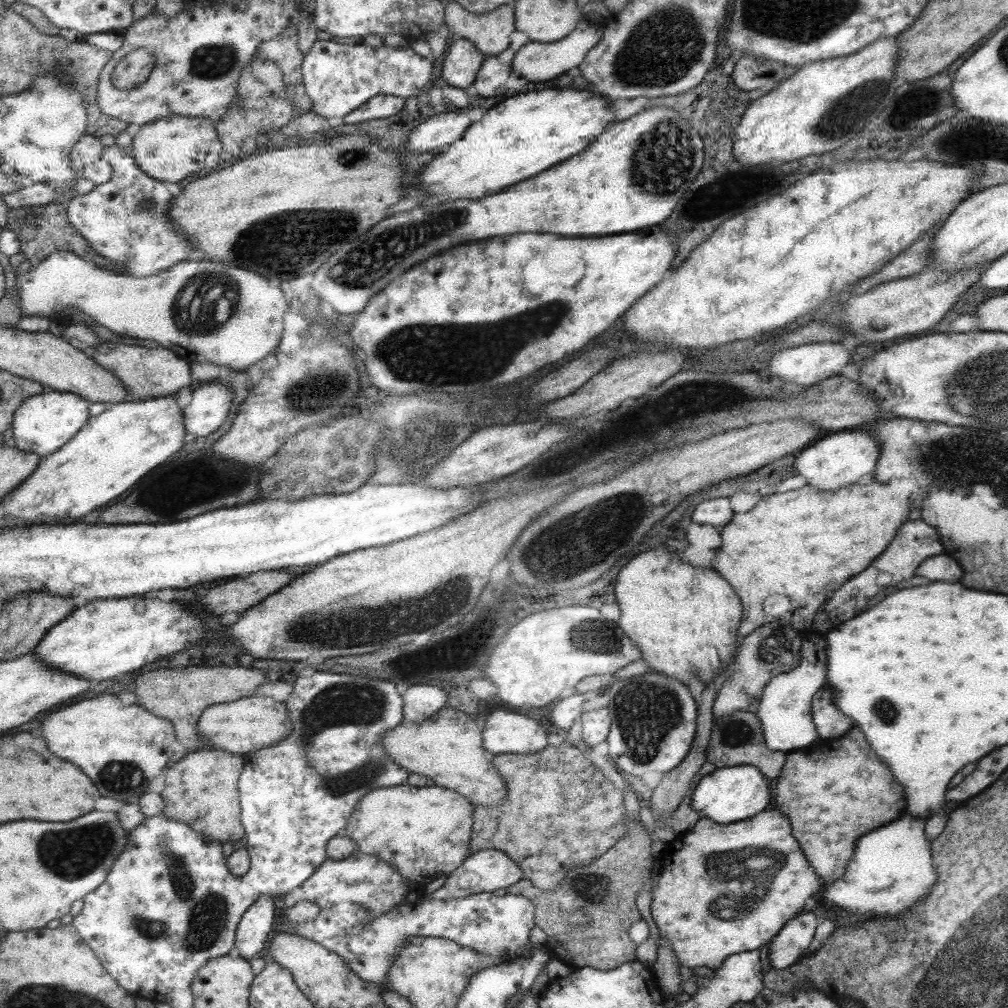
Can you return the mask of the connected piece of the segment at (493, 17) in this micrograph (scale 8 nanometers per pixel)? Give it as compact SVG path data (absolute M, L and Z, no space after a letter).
M446 1L444 5L444 28L449 38L461 37L470 40L485 57L496 57L497 54L503 53L503 50L508 48L511 34L515 31L512 4L501 5L497 9L481 14L465 10L455 1Z

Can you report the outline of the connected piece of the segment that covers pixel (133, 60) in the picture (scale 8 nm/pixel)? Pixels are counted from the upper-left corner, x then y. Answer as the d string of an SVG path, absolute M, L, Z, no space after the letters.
M135 49L116 66L113 74L114 85L119 90L131 90L142 85L150 76L155 58L149 49Z

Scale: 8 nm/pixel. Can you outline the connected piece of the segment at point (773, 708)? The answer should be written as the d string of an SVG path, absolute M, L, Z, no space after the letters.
M809 630L805 634L801 636L799 664L771 678L766 688L763 689L760 705L757 707L756 715L762 723L762 736L766 747L771 751L782 751L789 754L799 748L803 749L803 746L809 748L809 744L817 740L817 730L814 727L813 714L809 714L809 708L813 708L813 694L817 694L825 682L826 646L824 638L815 636L819 632L813 631L811 634Z

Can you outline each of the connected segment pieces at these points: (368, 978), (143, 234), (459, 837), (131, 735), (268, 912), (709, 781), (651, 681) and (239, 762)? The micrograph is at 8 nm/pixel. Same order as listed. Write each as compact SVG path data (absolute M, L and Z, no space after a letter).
M477 893L463 898L455 897L447 901L424 899L421 903L414 903L409 899L376 917L371 917L370 912L364 909L363 905L345 901L329 908L320 909L319 914L307 922L292 925L293 934L334 951L346 962L351 972L358 975L360 979L365 982L373 982L387 991L390 990L387 974L399 951L404 948L404 943L408 942L410 938L444 938L476 950L476 953L482 955L511 958L514 954L519 954L528 944L529 929L533 925L533 910L533 904L529 899L510 893L505 893L501 897L494 896L492 893Z
M106 146L103 160L113 165L111 184L96 185L89 194L73 197L65 206L71 224L93 245L97 254L117 262L131 277L147 278L169 269L191 250L165 218L175 191L145 174L135 162L131 148Z
M405 782L397 786L377 788L367 793L366 797L355 807L354 813L347 821L346 828L342 829L340 834L341 837L353 839L355 851L375 855L385 862L391 862L391 866L395 866L399 874L416 885L420 882L430 882L442 876L449 876L470 856L473 815L473 806L458 791L435 785L416 787Z
M103 694L53 712L45 717L41 728L55 754L81 766L103 796L124 804L130 803L136 792L142 794L147 784L167 766L175 734L171 722L165 718L157 718L137 704L123 706L111 694Z
M271 896L259 897L242 914L238 922L234 946L239 952L239 958L246 958L249 961L265 948L265 944L268 944L267 936L271 932L271 922L273 922Z
M748 765L716 769L713 773L703 776L690 795L693 811L721 825L745 821L746 818L763 812L763 808L769 804L767 782L763 780L758 768Z
M655 672L618 679L603 690L609 698L606 708L611 710L607 755L619 772L637 782L645 772L670 773L686 759L696 733L695 702L685 685Z
M202 748L187 754L165 774L160 792L164 805L162 814L186 824L209 840L234 844L245 832L241 821L241 800L238 799L238 778L244 765L244 759L221 749Z

